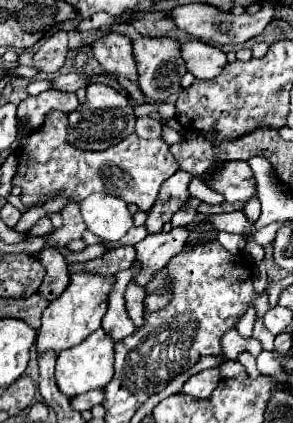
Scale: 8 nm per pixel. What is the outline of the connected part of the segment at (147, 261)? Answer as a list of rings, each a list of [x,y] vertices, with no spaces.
[[[183,225],[183,227],[173,227],[169,233],[161,231],[147,235],[141,243],[137,243],[135,245],[137,261],[143,265],[143,271],[133,277],[137,285],[143,287],[143,281],[147,281],[147,277],[151,277],[155,269],[161,269],[175,253],[179,253],[179,249],[183,249],[183,245],[187,243],[187,237],[189,229]]]

